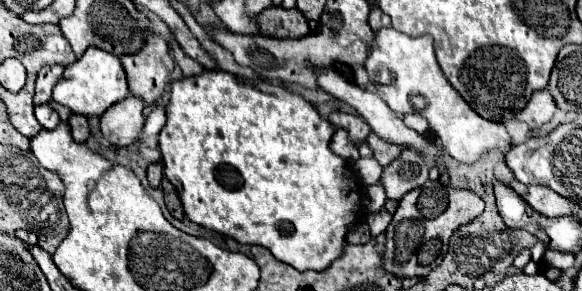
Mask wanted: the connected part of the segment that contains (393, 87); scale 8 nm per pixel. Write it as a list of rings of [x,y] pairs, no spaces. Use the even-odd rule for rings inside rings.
[[[380,28],[380,32],[374,32],[374,40],[368,50],[368,58],[364,62],[364,68],[370,76],[370,82],[378,88],[380,94],[384,94],[386,104],[396,114],[410,114],[416,110],[414,94],[420,94],[426,100],[426,106],[420,110],[420,114],[428,120],[430,130],[440,138],[442,148],[458,162],[476,162],[484,152],[490,152],[494,148],[500,148],[506,152],[510,144],[510,134],[502,124],[484,120],[478,116],[464,100],[462,96],[450,86],[446,76],[442,74],[436,56],[434,56],[434,40],[432,36],[420,36],[410,38],[406,34],[396,32],[394,28]]]

